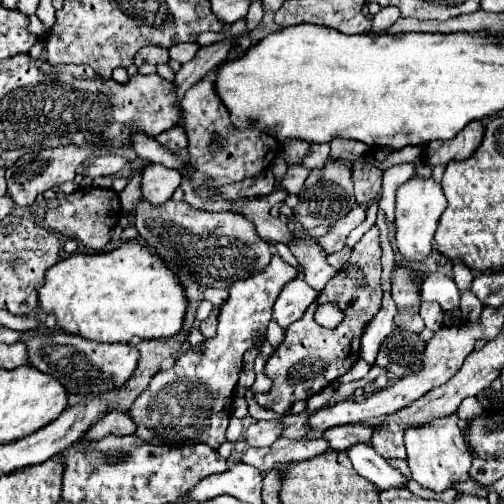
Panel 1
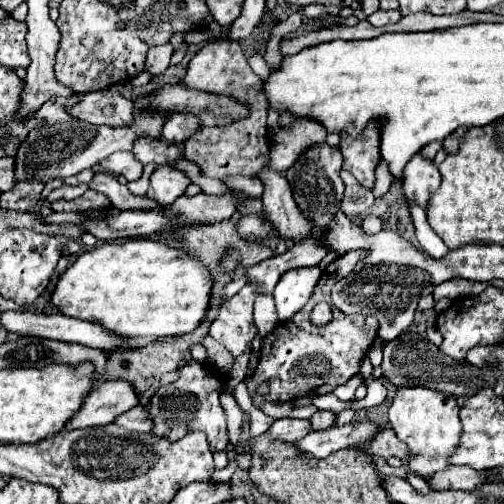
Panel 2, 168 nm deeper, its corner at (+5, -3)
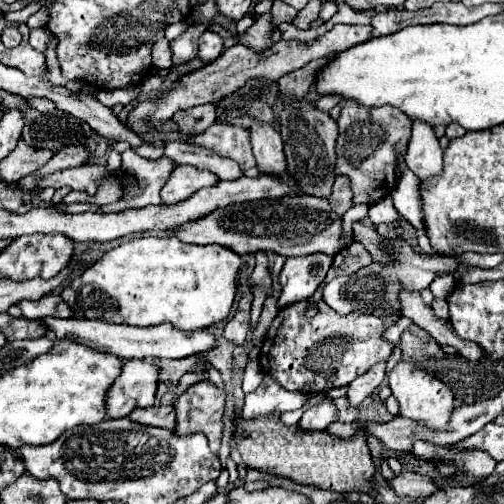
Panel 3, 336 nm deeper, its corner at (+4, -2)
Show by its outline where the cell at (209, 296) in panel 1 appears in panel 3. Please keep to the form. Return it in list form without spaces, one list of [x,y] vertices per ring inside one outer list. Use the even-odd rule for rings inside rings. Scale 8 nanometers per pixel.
[[[265,252],[257,254],[257,266],[251,276],[251,286],[255,286],[255,284],[261,284],[271,294],[271,274],[269,274],[269,260],[267,260]]]

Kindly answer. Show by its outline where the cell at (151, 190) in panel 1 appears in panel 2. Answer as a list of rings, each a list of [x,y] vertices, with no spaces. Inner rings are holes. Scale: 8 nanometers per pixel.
[[[158,165],[150,177],[150,189],[146,197],[158,201],[160,205],[172,205],[180,195],[184,195],[186,187],[190,185],[190,179],[168,165]]]

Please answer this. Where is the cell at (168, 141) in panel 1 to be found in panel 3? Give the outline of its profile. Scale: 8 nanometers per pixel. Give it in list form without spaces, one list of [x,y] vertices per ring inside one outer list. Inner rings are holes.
[[[203,104],[199,108],[189,108],[183,112],[175,112],[173,120],[183,134],[201,134],[205,132],[217,118],[215,104]]]

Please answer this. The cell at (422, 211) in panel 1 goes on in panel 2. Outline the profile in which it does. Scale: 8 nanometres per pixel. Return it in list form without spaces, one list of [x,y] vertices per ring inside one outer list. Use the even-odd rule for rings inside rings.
[[[414,155],[402,173],[402,201],[410,209],[410,205],[428,207],[428,199],[440,185],[438,167],[432,161]]]

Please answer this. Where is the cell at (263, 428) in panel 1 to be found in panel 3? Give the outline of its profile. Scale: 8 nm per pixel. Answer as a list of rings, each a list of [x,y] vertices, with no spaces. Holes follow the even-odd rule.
[[[327,398],[321,404],[305,410],[299,426],[301,426],[301,430],[325,430],[333,422],[337,422],[337,408]]]

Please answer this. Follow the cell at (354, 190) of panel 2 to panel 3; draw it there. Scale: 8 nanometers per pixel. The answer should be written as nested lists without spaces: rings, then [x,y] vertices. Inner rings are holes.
[[[339,176],[331,188],[331,198],[327,198],[333,212],[337,216],[343,216],[351,208],[351,188],[349,188],[349,178]]]

